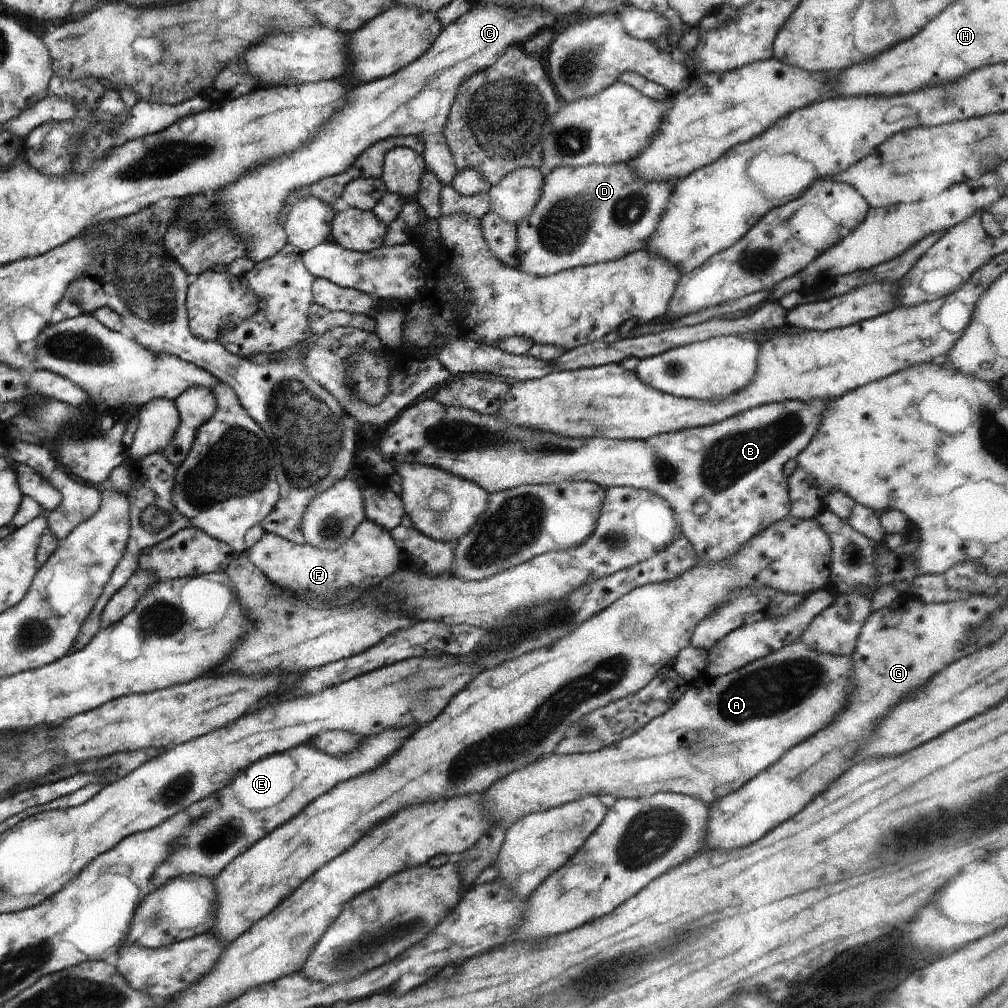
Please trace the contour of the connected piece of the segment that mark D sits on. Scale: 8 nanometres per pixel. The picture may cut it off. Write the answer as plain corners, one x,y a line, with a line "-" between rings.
627,163
554,167
545,174
542,194
534,210
517,224
518,270
550,276
576,267
620,260
630,253
646,249
667,209
676,182
645,179

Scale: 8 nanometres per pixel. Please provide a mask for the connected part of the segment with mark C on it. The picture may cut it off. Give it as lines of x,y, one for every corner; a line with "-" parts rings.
486,3
485,5
473,5
456,22
443,27
442,32
434,40
432,46
422,53
421,57
414,60
407,67
387,77
382,77
370,82
353,84
347,95
347,105
342,111
333,115
327,124
321,128
319,135
310,141
305,147
299,148
290,155
282,155
244,176
241,176
234,184
225,186
214,194
210,194
224,212
224,218
228,220
228,226
244,237
249,244
247,254
254,262
268,260
274,256
287,243
287,234
280,222
283,220
290,200
305,190
315,187
315,182
344,172
371,144
392,137
406,135
419,136
427,146
423,152
426,170
433,172
443,184
452,185
453,178
459,170
456,168
453,154
448,148
443,128
448,120
451,107
464,80
469,79
477,72
492,66
511,46
522,46
531,36
544,29
554,29
556,17
542,7
531,9
516,3

